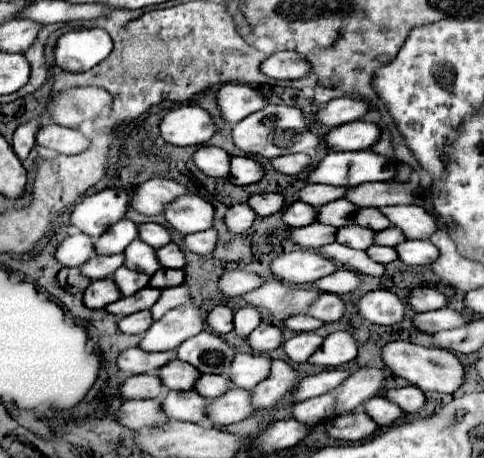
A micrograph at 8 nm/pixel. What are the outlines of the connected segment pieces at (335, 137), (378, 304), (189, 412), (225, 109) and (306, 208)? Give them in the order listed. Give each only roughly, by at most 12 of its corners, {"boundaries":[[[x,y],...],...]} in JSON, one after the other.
{"boundaries":[[[353,121],[331,129],[331,151],[371,149],[377,123]],[[387,289],[361,297],[359,313],[375,325],[405,317],[405,301]],[[165,391],[167,417],[207,423],[207,397],[195,391]],[[225,83],[217,93],[221,117],[237,123],[267,99],[249,85]],[[303,201],[283,209],[289,227],[307,227],[315,223],[317,207]]]}

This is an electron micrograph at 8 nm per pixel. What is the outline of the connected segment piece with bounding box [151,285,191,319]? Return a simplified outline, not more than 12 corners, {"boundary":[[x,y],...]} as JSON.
{"boundary":[[187,285],[163,289],[153,319],[191,301]]}

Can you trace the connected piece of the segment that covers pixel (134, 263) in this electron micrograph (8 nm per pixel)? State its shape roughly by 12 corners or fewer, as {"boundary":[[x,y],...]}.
{"boundary":[[135,239],[125,265],[153,275],[161,265],[151,245]]}

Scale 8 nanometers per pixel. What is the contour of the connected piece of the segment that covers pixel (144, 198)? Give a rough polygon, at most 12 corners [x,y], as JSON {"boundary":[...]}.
{"boundary":[[149,179],[135,189],[131,205],[161,215],[189,189],[173,179]]}

